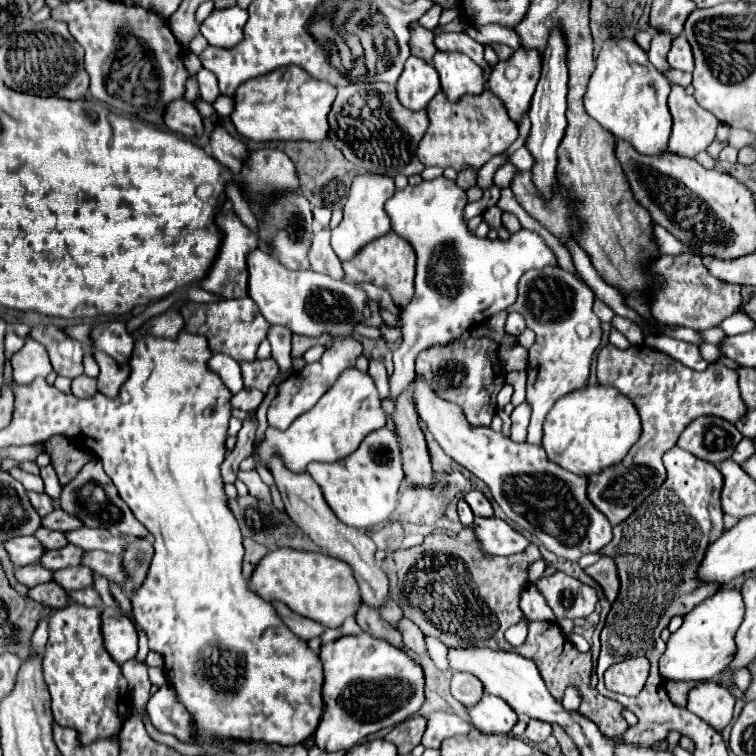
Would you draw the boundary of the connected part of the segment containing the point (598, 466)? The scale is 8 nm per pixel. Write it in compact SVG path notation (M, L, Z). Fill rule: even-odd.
M585 386L555 402L545 420L543 448L559 466L591 476L619 464L641 436L641 418L633 402L613 386Z

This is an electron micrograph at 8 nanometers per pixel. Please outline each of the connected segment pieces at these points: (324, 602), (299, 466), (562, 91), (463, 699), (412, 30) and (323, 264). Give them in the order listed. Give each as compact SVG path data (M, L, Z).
M277 548L267 552L249 578L249 588L267 602L283 602L293 612L321 622L327 628L339 628L347 616L355 616L361 592L355 584L351 568L323 552L301 552L293 548Z
M347 368L327 394L321 396L321 400L309 412L301 414L287 430L281 432L269 426L265 440L259 446L259 456L261 462L267 464L269 456L277 452L289 470L303 472L309 462L335 462L351 454L369 432L381 426L385 426L385 412L373 378L357 368Z
M551 28L549 32L549 40L543 52L543 72L537 84L537 90L531 98L531 106L529 106L529 116L531 116L531 132L529 132L529 140L527 140L527 150L533 154L535 158L535 166L533 166L533 180L535 186L539 188L539 192L547 198L551 196L551 184L555 180L555 168L557 168L557 146L563 138L565 126L567 126L567 118L565 118L565 110L567 110L567 42L565 36L559 28Z
M455 672L453 678L451 678L451 694L463 706L471 708L471 706L475 706L481 700L483 684L479 684L479 680L475 680L475 676L471 676L471 674Z
M413 22L413 24L409 26L409 34L411 34L411 38L409 38L411 54L413 54L413 56L419 56L419 58L423 58L423 60L427 60L427 62L431 62L431 56L437 52L437 48L435 48L435 44L433 44L435 34L433 34L431 30L423 28L419 22Z
M323 228L315 234L313 246L311 246L311 270L327 274L335 280L343 280L345 272L341 268L341 262L335 256L331 244L329 244L329 238L331 238L329 228Z

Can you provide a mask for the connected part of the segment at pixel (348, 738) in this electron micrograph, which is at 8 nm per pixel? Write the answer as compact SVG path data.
M365 632L359 636L343 636L321 646L321 660L325 674L323 698L327 710L313 738L315 744L327 752L353 748L365 736L417 714L425 702L425 674L421 664L383 638Z

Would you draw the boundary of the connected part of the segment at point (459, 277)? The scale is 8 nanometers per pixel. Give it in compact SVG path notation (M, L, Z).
M439 176L395 192L384 206L393 230L413 244L419 272L419 280L415 280L415 296L401 310L403 342L399 350L393 352L395 368L389 378L389 394L401 394L415 378L413 358L423 348L429 348L431 344L447 344L479 320L483 324L495 312L509 308L517 298L519 278L527 270L557 266L553 250L533 230L521 228L521 236L511 236L509 242L469 234L467 222L463 220L465 204L465 190L461 190L453 180Z

